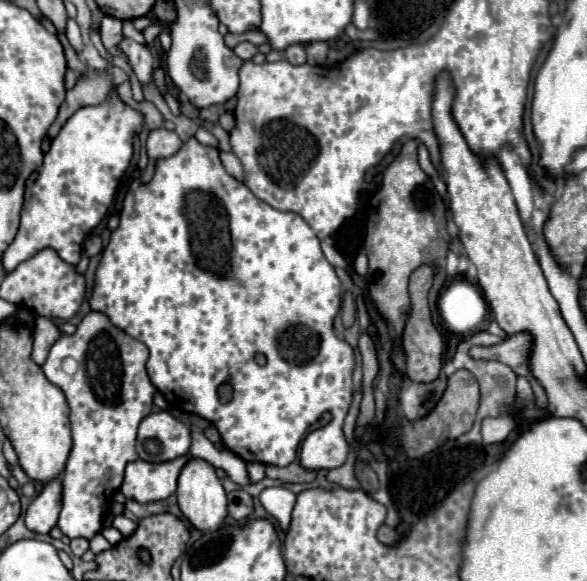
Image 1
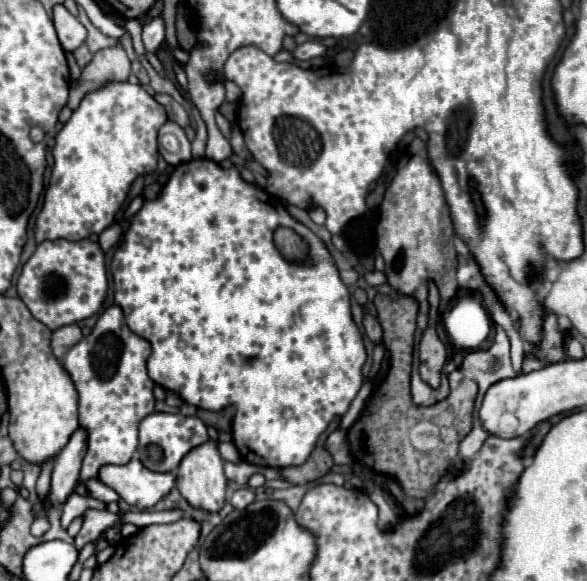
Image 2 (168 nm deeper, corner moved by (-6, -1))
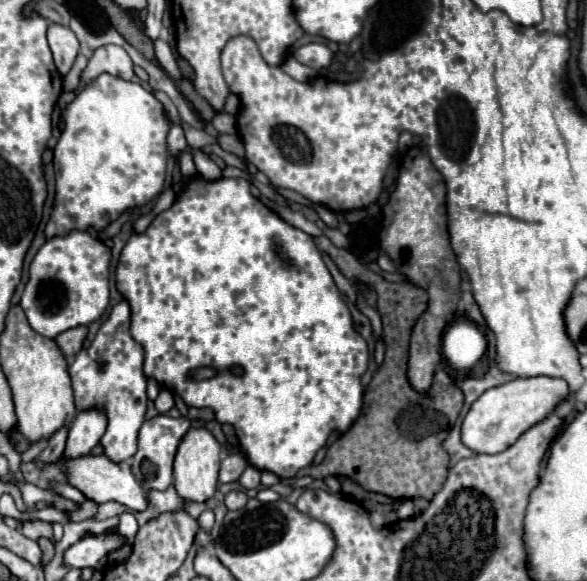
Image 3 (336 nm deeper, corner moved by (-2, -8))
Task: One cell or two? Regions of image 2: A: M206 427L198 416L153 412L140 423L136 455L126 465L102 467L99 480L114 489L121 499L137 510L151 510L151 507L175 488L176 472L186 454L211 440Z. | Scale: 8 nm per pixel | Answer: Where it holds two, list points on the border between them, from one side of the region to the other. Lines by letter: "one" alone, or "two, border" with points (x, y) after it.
A: two, border (136, 454), (147, 468), (160, 472), (173, 471), (175, 473)

